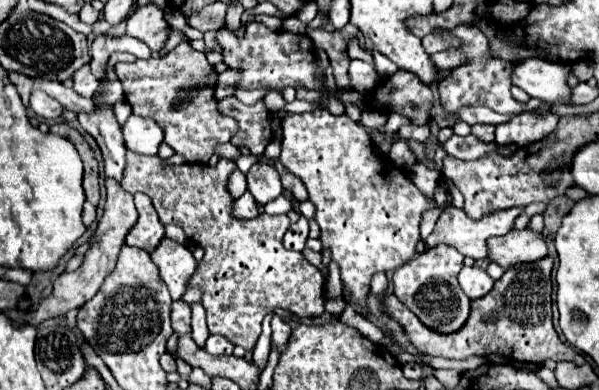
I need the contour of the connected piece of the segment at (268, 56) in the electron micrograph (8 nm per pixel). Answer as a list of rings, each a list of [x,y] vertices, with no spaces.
[[[249,22],[245,26],[243,36],[239,38],[237,32],[227,30],[225,26],[217,30],[215,36],[217,44],[221,46],[223,64],[233,70],[241,70],[241,78],[237,80],[237,88],[241,90],[283,90],[287,86],[303,86],[307,90],[323,90],[325,74],[315,64],[315,46],[309,36],[293,34],[293,32],[273,32],[261,22]]]

